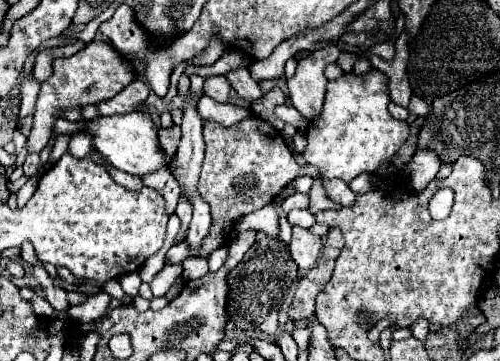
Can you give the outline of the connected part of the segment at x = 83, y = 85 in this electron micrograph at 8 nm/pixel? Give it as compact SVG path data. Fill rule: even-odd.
M93 40L85 44L77 54L69 58L53 58L53 76L41 84L35 124L27 138L27 152L41 152L47 146L47 140L53 134L53 124L57 120L57 110L67 110L69 106L87 106L97 104L101 100L109 100L119 94L127 84L133 82L135 74L129 64L121 60L121 56L101 40Z

